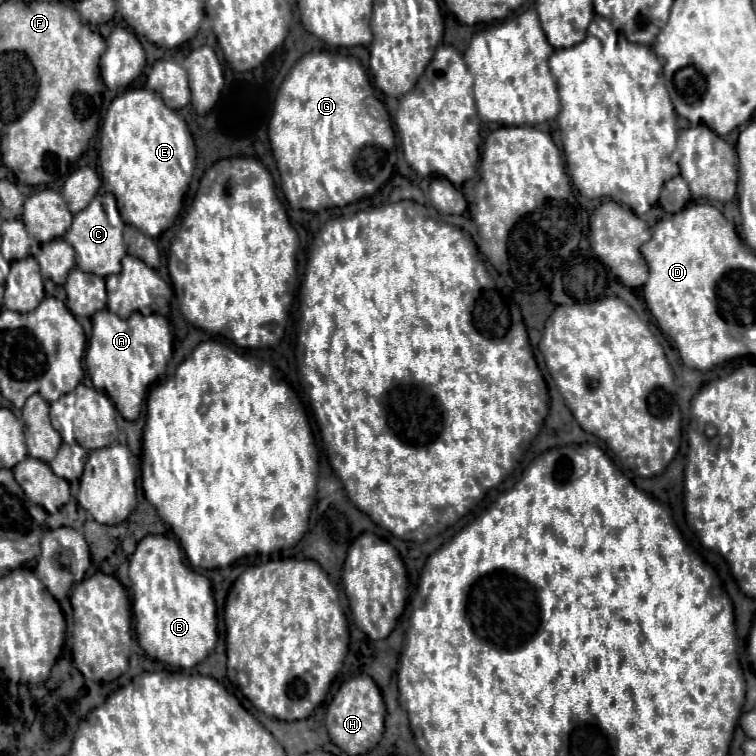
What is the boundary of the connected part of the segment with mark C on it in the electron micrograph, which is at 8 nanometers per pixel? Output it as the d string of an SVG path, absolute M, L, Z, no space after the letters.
M110 192L98 194L86 209L82 209L82 213L74 215L72 227L64 235L64 241L68 241L76 251L76 267L100 277L118 273L122 269L120 261L126 255L124 245L126 225L128 224L122 221L114 195Z

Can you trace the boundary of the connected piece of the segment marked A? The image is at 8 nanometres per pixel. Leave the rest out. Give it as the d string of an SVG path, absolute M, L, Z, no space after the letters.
M108 309L98 311L92 317L92 339L88 343L88 351L86 351L86 367L90 373L90 379L94 383L96 389L104 391L116 405L116 409L120 411L120 415L124 419L138 419L138 415L142 413L142 405L146 401L146 391L148 387L158 379L158 375L162 375L166 371L168 359L172 355L172 331L170 331L170 323L166 321L166 317L162 315L140 315L140 313L132 313L132 317L128 321L120 319L118 315L114 315Z

